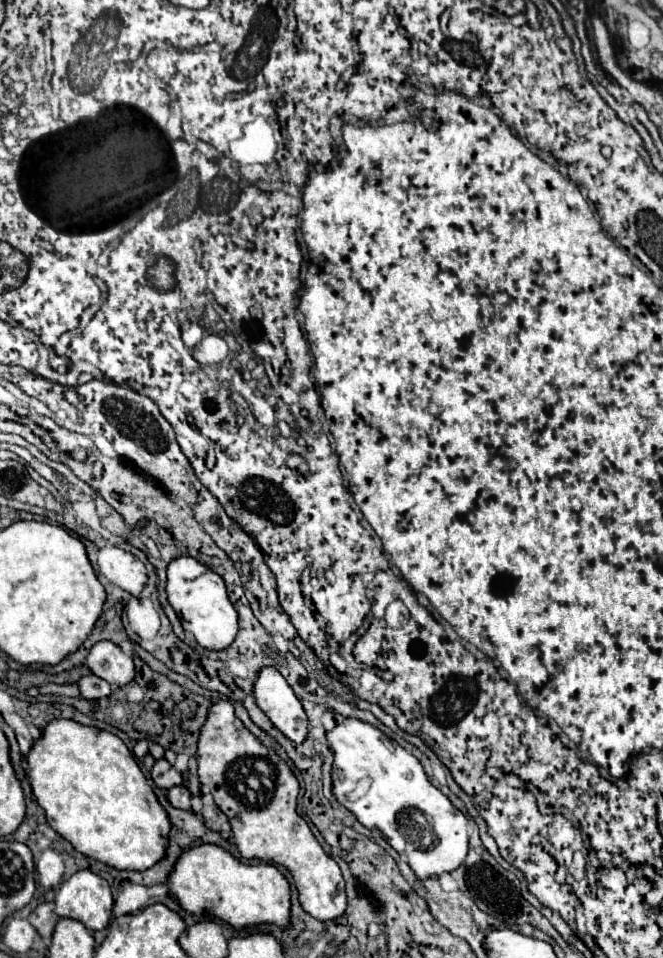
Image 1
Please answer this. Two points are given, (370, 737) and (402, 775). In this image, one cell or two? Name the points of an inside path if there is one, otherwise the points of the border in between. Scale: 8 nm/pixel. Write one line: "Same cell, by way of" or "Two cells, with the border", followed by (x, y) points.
Same cell, by way of (383, 759)

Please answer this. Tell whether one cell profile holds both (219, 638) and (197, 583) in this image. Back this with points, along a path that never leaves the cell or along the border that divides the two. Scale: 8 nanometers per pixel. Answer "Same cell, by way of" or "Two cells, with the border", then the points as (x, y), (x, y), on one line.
Same cell, by way of (213, 610)

